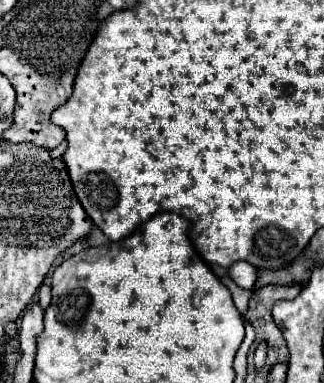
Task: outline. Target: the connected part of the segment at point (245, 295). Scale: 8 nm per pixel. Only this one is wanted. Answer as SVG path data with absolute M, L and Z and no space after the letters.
M221 275L219 277L221 279L221 283L231 291L231 295L233 295L233 301L235 301L235 307L241 311L241 315L245 315L247 309L249 300L251 298L251 295L253 294L252 290L244 290L241 289L241 287L237 287L227 275Z

